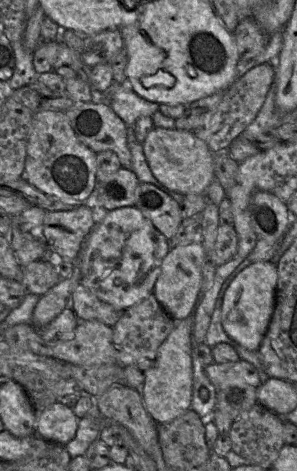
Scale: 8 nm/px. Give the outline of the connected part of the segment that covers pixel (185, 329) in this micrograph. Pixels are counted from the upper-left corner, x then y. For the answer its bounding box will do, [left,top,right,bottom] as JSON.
[140,317,192,425]

